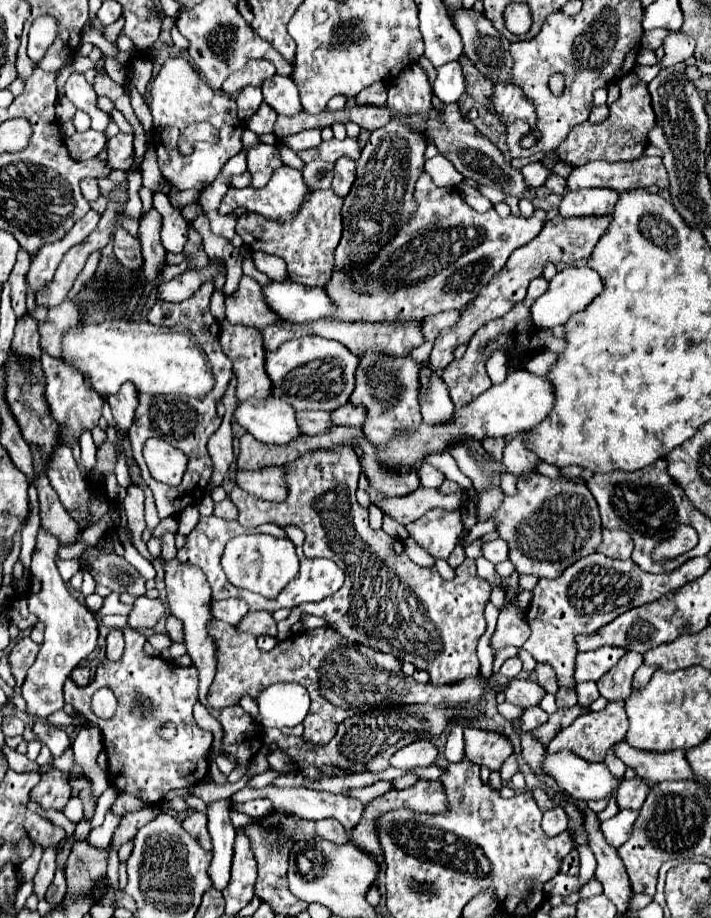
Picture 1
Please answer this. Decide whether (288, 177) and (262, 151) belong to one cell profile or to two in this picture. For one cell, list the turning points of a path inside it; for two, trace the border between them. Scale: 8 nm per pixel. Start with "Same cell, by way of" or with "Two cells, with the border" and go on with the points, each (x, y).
Two cells, with the border (251, 185), (256, 188), (263, 188), (263, 185), (266, 185), (267, 181), (270, 181), (271, 173), (274, 172), (276, 168), (282, 167), (283, 165)

